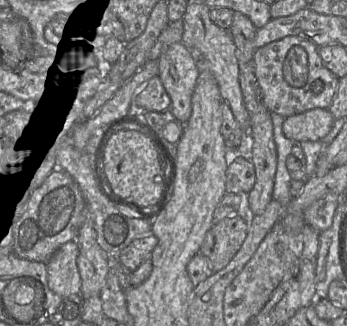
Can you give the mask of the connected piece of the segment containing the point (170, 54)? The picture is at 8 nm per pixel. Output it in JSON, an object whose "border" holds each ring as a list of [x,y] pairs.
{"border":[[[182,42],[170,45],[157,59],[158,77],[171,99],[170,111],[184,125],[192,112],[192,95],[199,71]]]}

